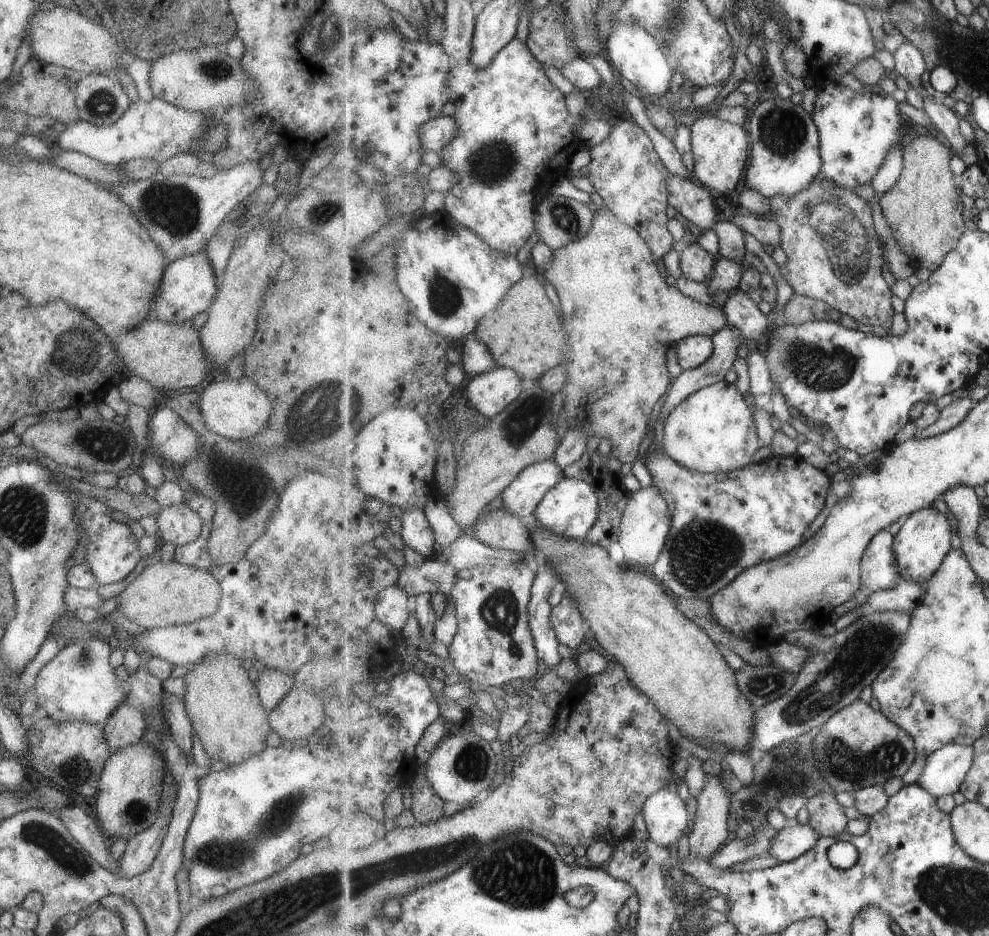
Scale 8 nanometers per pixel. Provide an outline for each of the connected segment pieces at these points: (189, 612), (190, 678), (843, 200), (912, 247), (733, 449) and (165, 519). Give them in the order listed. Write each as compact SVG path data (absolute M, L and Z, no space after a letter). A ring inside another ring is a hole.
M178 561L156 562L144 568L140 575L118 596L118 611L140 627L151 630L193 623L211 617L219 607L221 586L206 569L180 564Z
M217 653L210 655L201 663L186 665L189 673L184 677L186 682L185 707L194 734L200 738L202 746L212 762L222 760L227 765L237 765L251 756L260 754L268 746L266 739L271 732L269 713L262 706L256 685L250 681L248 672L241 665L242 661L228 653Z
M824 175L796 197L776 195L772 202L770 214L777 216L776 222L782 228L780 245L788 254L788 262L780 268L794 292L825 300L841 310L844 316L850 315L864 324L882 326L891 333L897 315L892 304L895 292L884 276L883 238L877 229L873 206L860 194L841 187Z
M918 136L904 148L904 169L897 183L881 198L881 205L887 221L890 223L896 244L904 249L908 257L920 268L929 268L935 273L944 263L946 257L958 248L962 237L970 230L964 218L964 196L958 188L957 174L952 162L956 152L948 148L934 136Z
M719 382L689 396L666 420L667 454L682 466L703 473L727 473L749 467L761 450L758 424L736 385Z
M174 504L162 508L157 516L159 534L166 542L185 545L196 540L201 533L202 519L189 505Z

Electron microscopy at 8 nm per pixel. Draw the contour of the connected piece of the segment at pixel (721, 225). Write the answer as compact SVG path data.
M721 217L714 230L719 238L719 256L730 257L732 260L746 263L745 256L749 250L747 249L747 238L742 228L738 228L731 220Z

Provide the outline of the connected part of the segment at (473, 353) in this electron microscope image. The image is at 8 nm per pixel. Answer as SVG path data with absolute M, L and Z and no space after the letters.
M476 334L463 341L462 364L468 374L473 377L492 372L497 366L497 360L491 348L481 341Z

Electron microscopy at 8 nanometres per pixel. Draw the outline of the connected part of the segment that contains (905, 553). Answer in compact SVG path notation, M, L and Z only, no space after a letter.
M926 507L911 514L896 535L894 545L904 578L919 583L928 583L932 580L954 548L953 536L954 526L950 518L946 516L946 513L936 510L936 507Z

